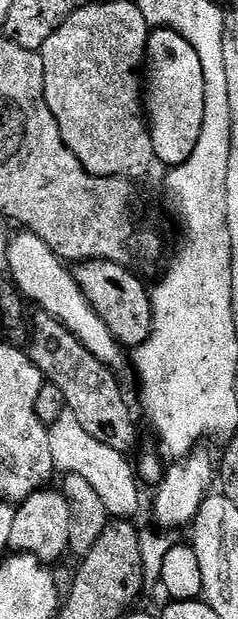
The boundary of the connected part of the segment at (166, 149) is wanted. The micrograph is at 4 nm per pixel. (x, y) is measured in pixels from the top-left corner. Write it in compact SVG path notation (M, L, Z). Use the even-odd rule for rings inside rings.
M154 28L150 31L149 41L145 47L143 65L143 107L147 113L149 133L153 143L153 154L165 166L176 166L187 162L191 154L195 154L195 146L199 142L199 130L203 130L203 62L199 62L199 54L191 42L170 28Z

